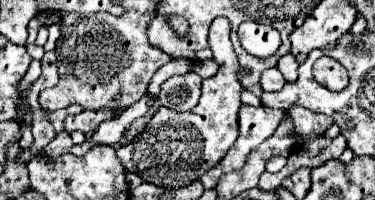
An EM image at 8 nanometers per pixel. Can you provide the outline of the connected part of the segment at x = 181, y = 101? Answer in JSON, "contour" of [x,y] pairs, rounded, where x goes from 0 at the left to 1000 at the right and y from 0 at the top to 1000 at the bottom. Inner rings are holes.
{"contour":[[[493,365],[445,395],[424,455],[424,515],[467,555],[509,555],[536,475],[536,385],[525,365]]]}

